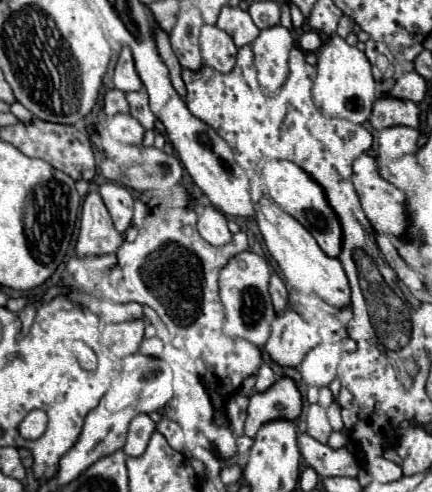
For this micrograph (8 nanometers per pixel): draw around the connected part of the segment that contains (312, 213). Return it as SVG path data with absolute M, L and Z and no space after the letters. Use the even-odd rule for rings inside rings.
M267 161L263 165L259 165L259 171L263 175L263 181L267 185L269 197L291 217L295 217L319 243L319 247L325 251L327 257L337 259L341 253L341 245L343 245L343 229L339 223L337 213L333 211L333 207L329 205L323 187L299 165L291 163L291 161Z

